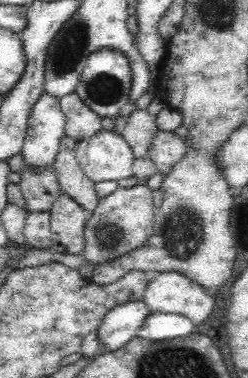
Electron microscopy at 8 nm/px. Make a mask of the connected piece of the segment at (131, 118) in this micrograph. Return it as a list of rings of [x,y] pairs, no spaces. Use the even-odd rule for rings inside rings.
[[[146,108],[135,109],[127,118],[127,124],[121,132],[121,136],[131,145],[135,158],[141,158],[148,154],[149,147],[153,142],[153,138],[161,131],[156,123],[156,116],[151,115]]]

